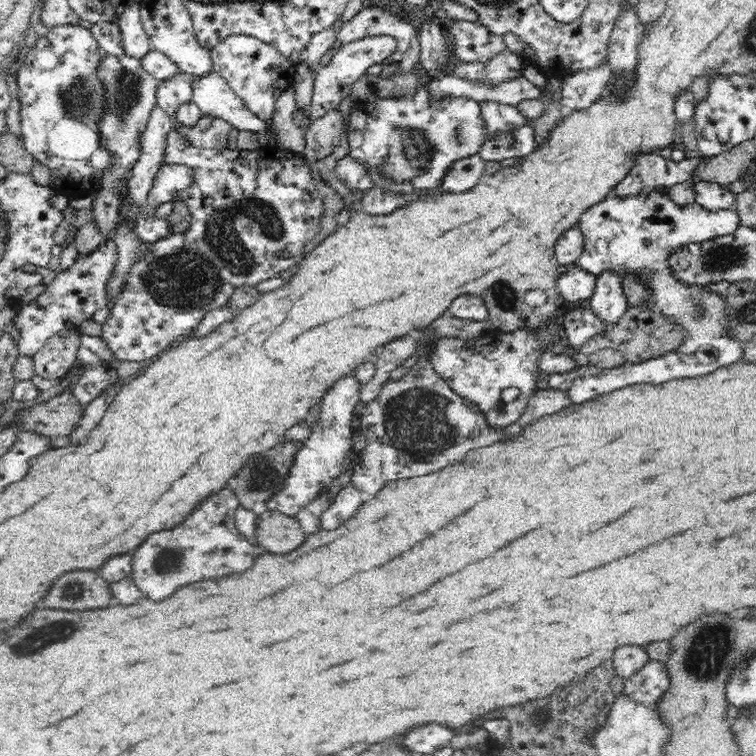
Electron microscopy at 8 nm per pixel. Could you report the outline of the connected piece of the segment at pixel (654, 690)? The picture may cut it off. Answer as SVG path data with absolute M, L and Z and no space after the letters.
M655 660L647 662L638 672L624 680L623 692L634 700L651 705L661 701L672 682L669 667Z

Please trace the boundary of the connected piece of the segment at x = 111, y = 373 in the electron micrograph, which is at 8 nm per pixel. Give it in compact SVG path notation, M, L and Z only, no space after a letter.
M105 365L82 367L72 386L72 396L78 406L85 408L106 386L114 386L118 381L114 368L108 369Z

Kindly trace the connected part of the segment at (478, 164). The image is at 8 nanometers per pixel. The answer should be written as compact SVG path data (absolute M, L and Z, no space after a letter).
M479 153L462 157L452 164L452 168L446 172L446 176L438 192L463 191L476 184L478 177L484 173L485 160Z

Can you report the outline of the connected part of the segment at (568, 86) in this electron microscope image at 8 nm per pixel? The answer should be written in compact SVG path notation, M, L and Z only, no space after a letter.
M608 58L594 68L584 68L570 74L561 82L560 94L563 111L581 109L592 104L602 92L603 86L612 78L612 67Z

